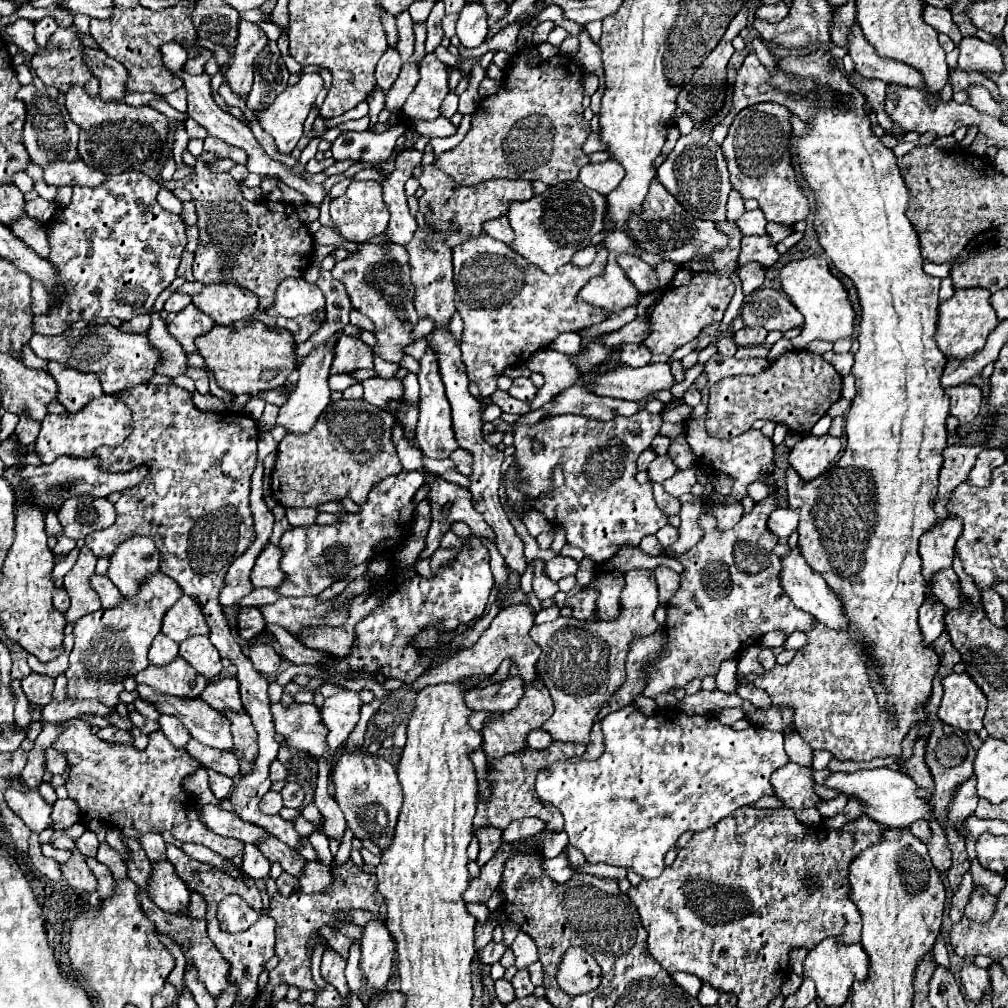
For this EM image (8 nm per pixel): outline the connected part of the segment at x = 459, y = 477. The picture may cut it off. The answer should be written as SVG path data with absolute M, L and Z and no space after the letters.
M448 470L444 474L437 474L437 476L443 478L446 481L458 484L465 488L468 488L469 486L469 478L466 476L463 476L462 474L459 474L455 470Z

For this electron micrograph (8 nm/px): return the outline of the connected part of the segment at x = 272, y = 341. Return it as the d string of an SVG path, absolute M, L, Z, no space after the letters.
M239 320L229 326L213 326L207 334L195 338L195 346L205 360L207 372L213 372L217 386L223 390L231 390L233 394L255 394L259 390L275 390L287 382L289 374L295 372L295 342L289 332L283 328L267 328L259 320Z

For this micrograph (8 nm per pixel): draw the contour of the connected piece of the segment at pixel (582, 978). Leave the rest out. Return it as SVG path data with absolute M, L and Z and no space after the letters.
M569 948L557 970L557 984L569 996L579 996L595 990L601 982L601 968L595 958L583 948Z

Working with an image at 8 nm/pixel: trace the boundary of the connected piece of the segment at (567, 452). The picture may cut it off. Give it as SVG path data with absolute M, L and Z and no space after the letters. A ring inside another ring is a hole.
M645 408L629 418L617 416L609 422L563 414L543 418L531 426L513 424L515 464L519 464L519 480L523 480L519 490L535 500L535 510L543 512L549 524L565 530L571 546L579 546L595 564L605 564L621 546L637 546L643 536L657 534L669 524L653 500L651 484L635 482L635 460L651 446L661 424L661 416ZM535 440L543 444L537 454L533 452ZM555 466L563 466L565 484L561 488L551 484Z

